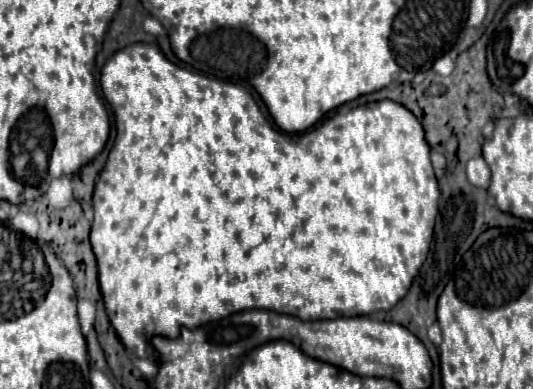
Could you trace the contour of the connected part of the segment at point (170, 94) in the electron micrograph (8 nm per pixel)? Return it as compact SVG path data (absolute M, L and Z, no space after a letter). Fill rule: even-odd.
M142 42L130 44L106 60L100 86L114 112L116 140L94 186L94 222L90 230L90 244L98 262L98 280L110 324L126 348L134 350L136 356L156 358L156 352L150 346L152 334L178 338L178 326L196 328L240 310L264 308L290 314L300 320L320 320L390 310L398 304L398 300L404 298L430 250L440 190L432 170L430 148L424 140L424 130L416 116L402 104L392 100L378 100L348 112L338 112L326 122L314 126L310 136L302 134L300 138L274 130L246 90L234 84L218 82L188 68L180 68L170 62L156 44ZM120 278L128 278L128 284L120 284Z

